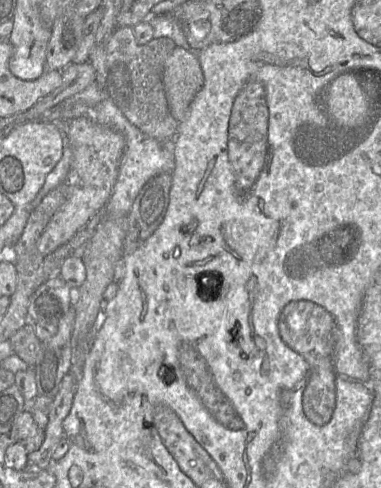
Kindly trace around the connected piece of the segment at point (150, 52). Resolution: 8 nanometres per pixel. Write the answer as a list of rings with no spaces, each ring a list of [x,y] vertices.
[[[117,27],[106,46],[107,78],[104,88],[108,97],[131,124],[149,137],[163,142],[174,139],[179,127],[179,122],[170,112],[163,84],[165,63],[176,47],[169,38],[156,38],[139,45],[132,27]]]

